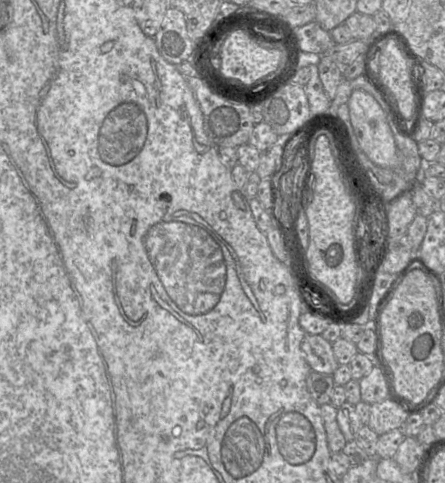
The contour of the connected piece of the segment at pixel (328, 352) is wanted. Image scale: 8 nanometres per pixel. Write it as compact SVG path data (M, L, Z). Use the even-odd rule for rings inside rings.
M305 334L302 351L311 371L332 375L339 366L332 350L332 343L321 334Z

